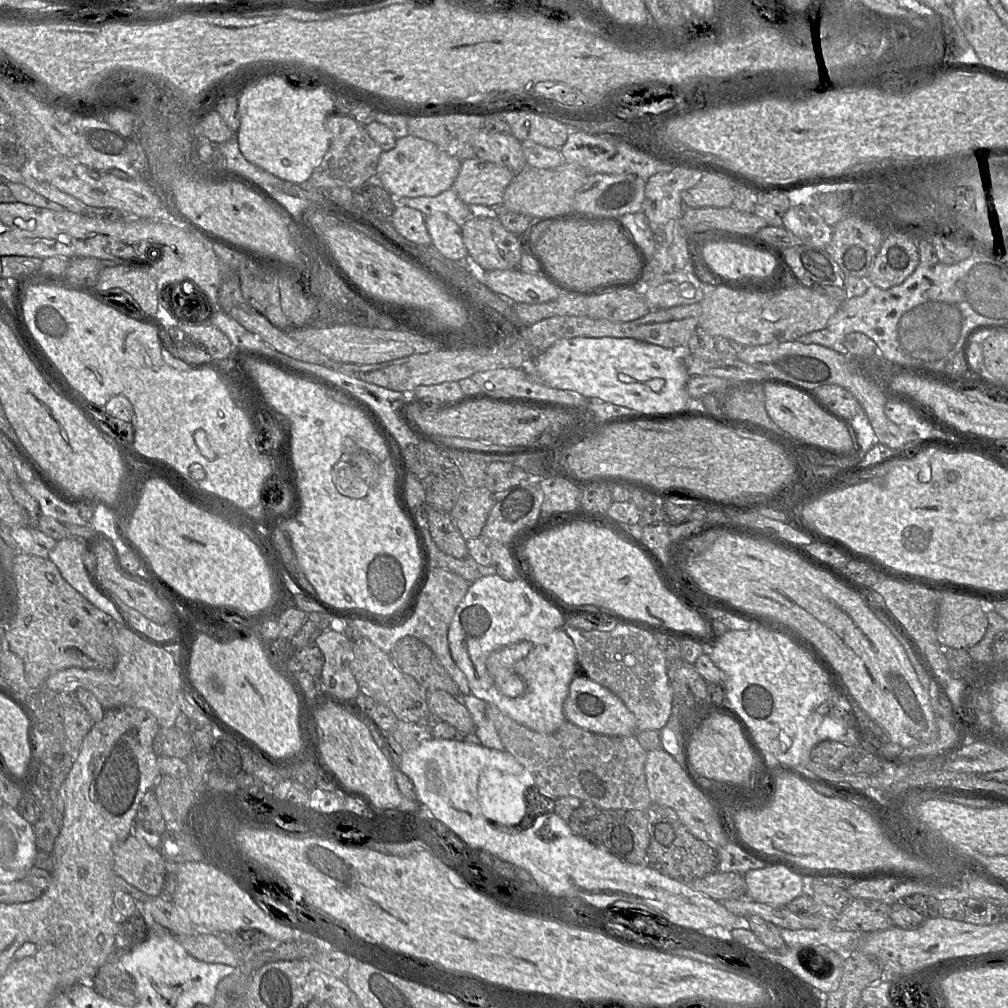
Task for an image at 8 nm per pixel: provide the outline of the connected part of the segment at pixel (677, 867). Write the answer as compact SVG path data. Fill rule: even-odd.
M651 816L649 818L649 834L646 865L660 873L676 880L692 883L698 878L719 870L717 848L696 838L681 822Z

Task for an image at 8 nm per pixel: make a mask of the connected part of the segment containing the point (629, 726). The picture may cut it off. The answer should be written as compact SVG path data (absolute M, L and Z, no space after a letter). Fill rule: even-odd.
M573 678L563 704L566 720L596 734L631 736L637 732L635 715L622 699L607 687L588 678Z

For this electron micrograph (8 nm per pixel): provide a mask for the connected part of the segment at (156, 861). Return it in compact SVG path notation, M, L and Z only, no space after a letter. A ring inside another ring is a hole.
M130 834L114 852L114 872L149 897L162 893L166 863L157 849Z

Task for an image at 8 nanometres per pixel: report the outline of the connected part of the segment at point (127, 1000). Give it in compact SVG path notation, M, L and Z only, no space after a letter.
M107 960L93 976L93 988L103 997L124 1006L135 1006L138 999L134 993L134 978L127 973L118 960Z

